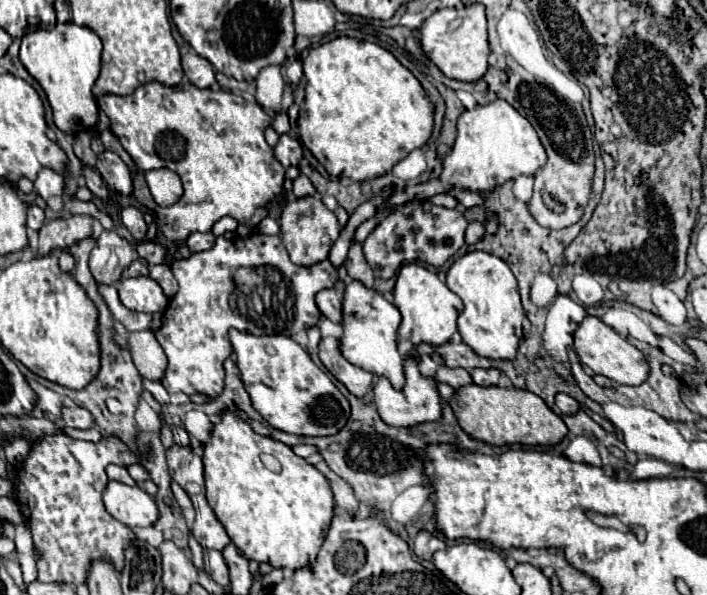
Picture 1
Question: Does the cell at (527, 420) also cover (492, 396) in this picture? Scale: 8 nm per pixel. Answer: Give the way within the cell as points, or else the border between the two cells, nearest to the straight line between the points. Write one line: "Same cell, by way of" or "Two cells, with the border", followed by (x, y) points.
Same cell, by way of (515, 403)

